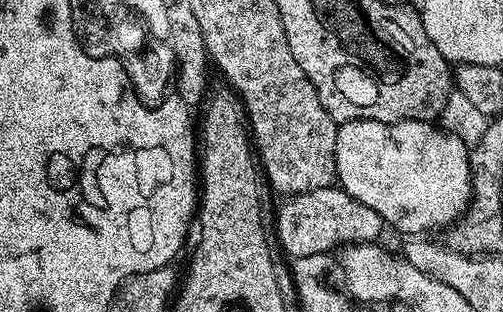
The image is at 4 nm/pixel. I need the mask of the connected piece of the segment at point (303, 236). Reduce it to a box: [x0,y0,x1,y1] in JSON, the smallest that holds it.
[277,187,383,259]

